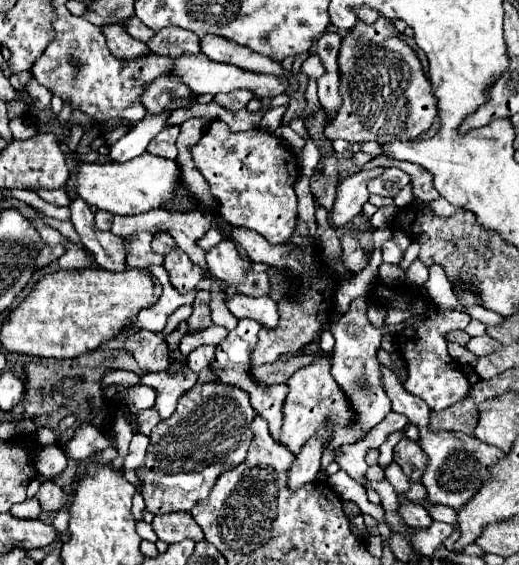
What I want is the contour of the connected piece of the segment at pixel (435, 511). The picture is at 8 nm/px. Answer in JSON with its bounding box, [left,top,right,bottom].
[423,503,455,527]

